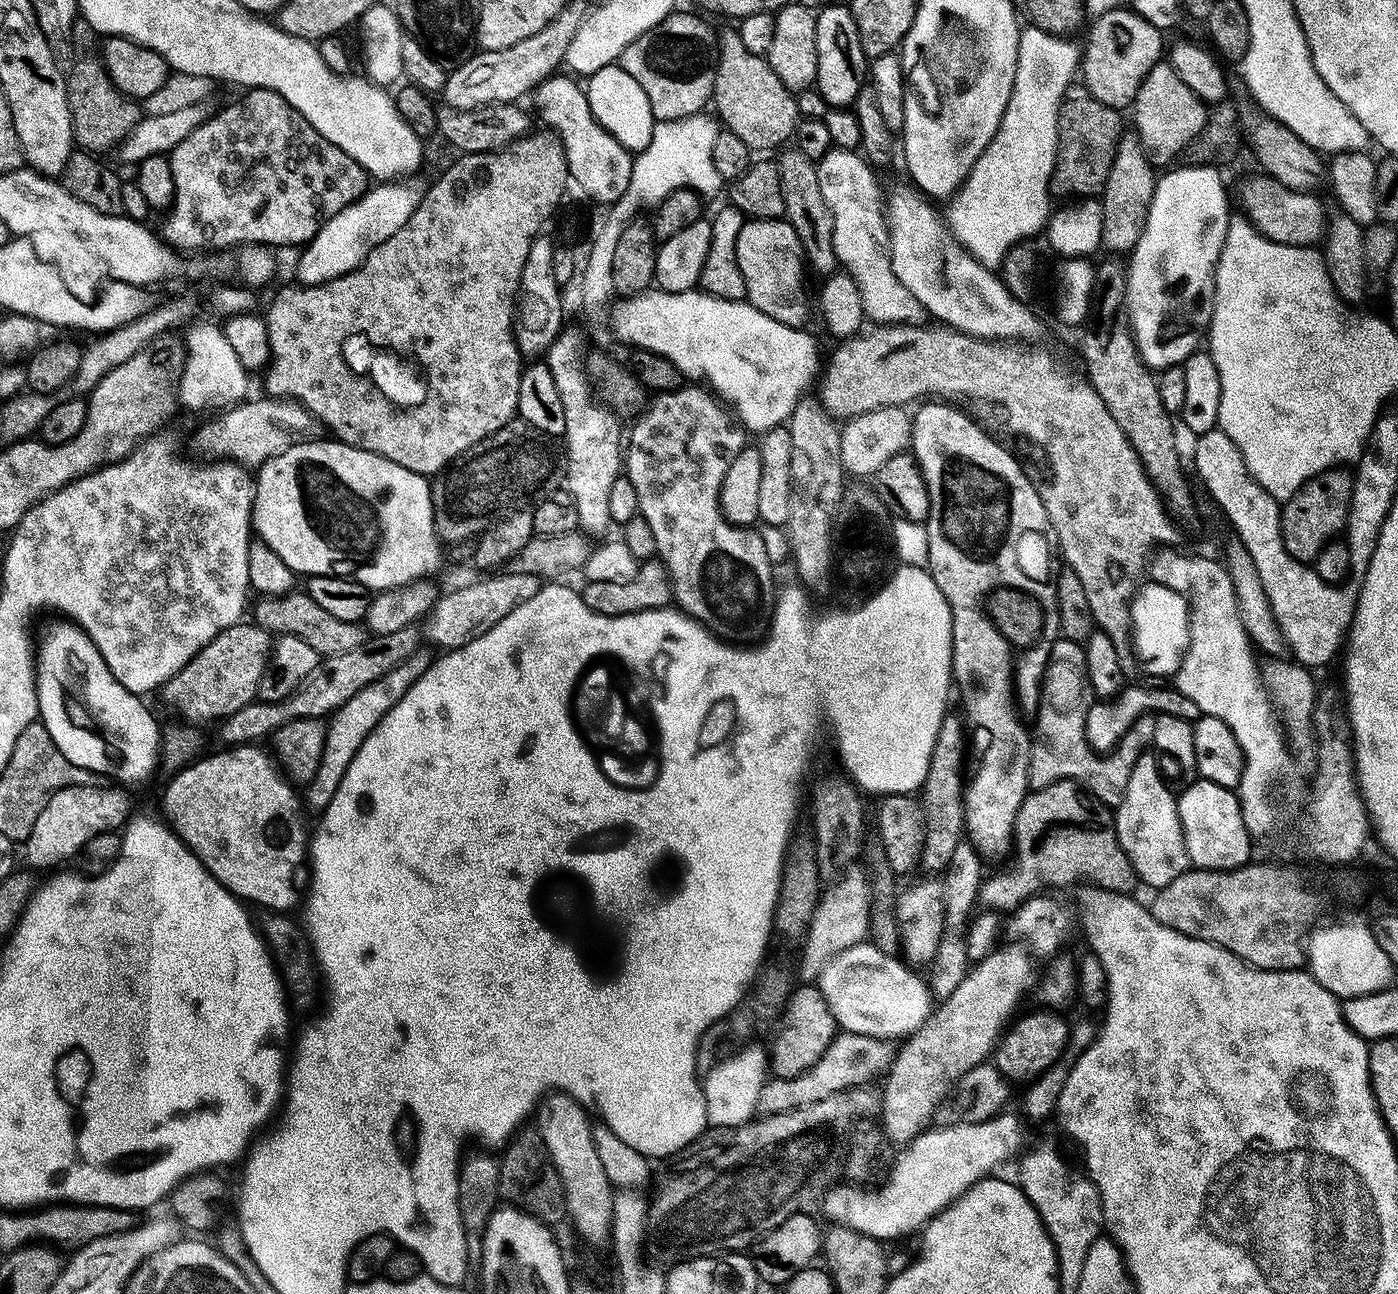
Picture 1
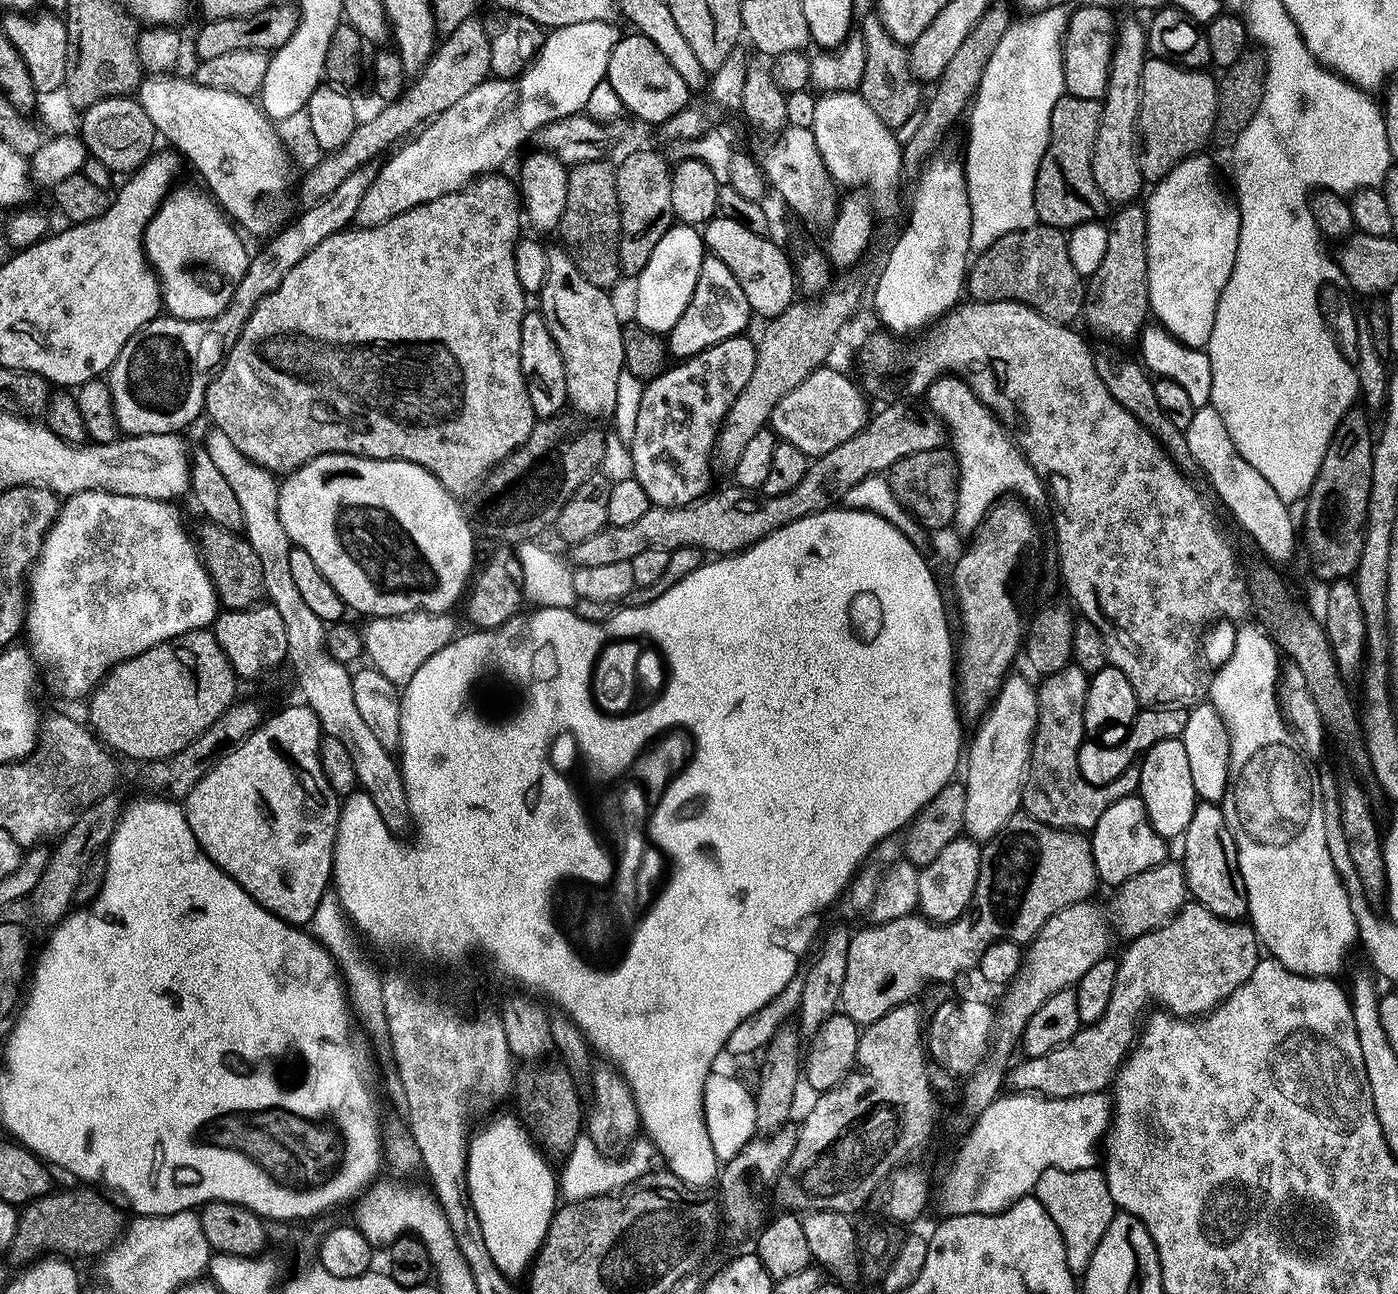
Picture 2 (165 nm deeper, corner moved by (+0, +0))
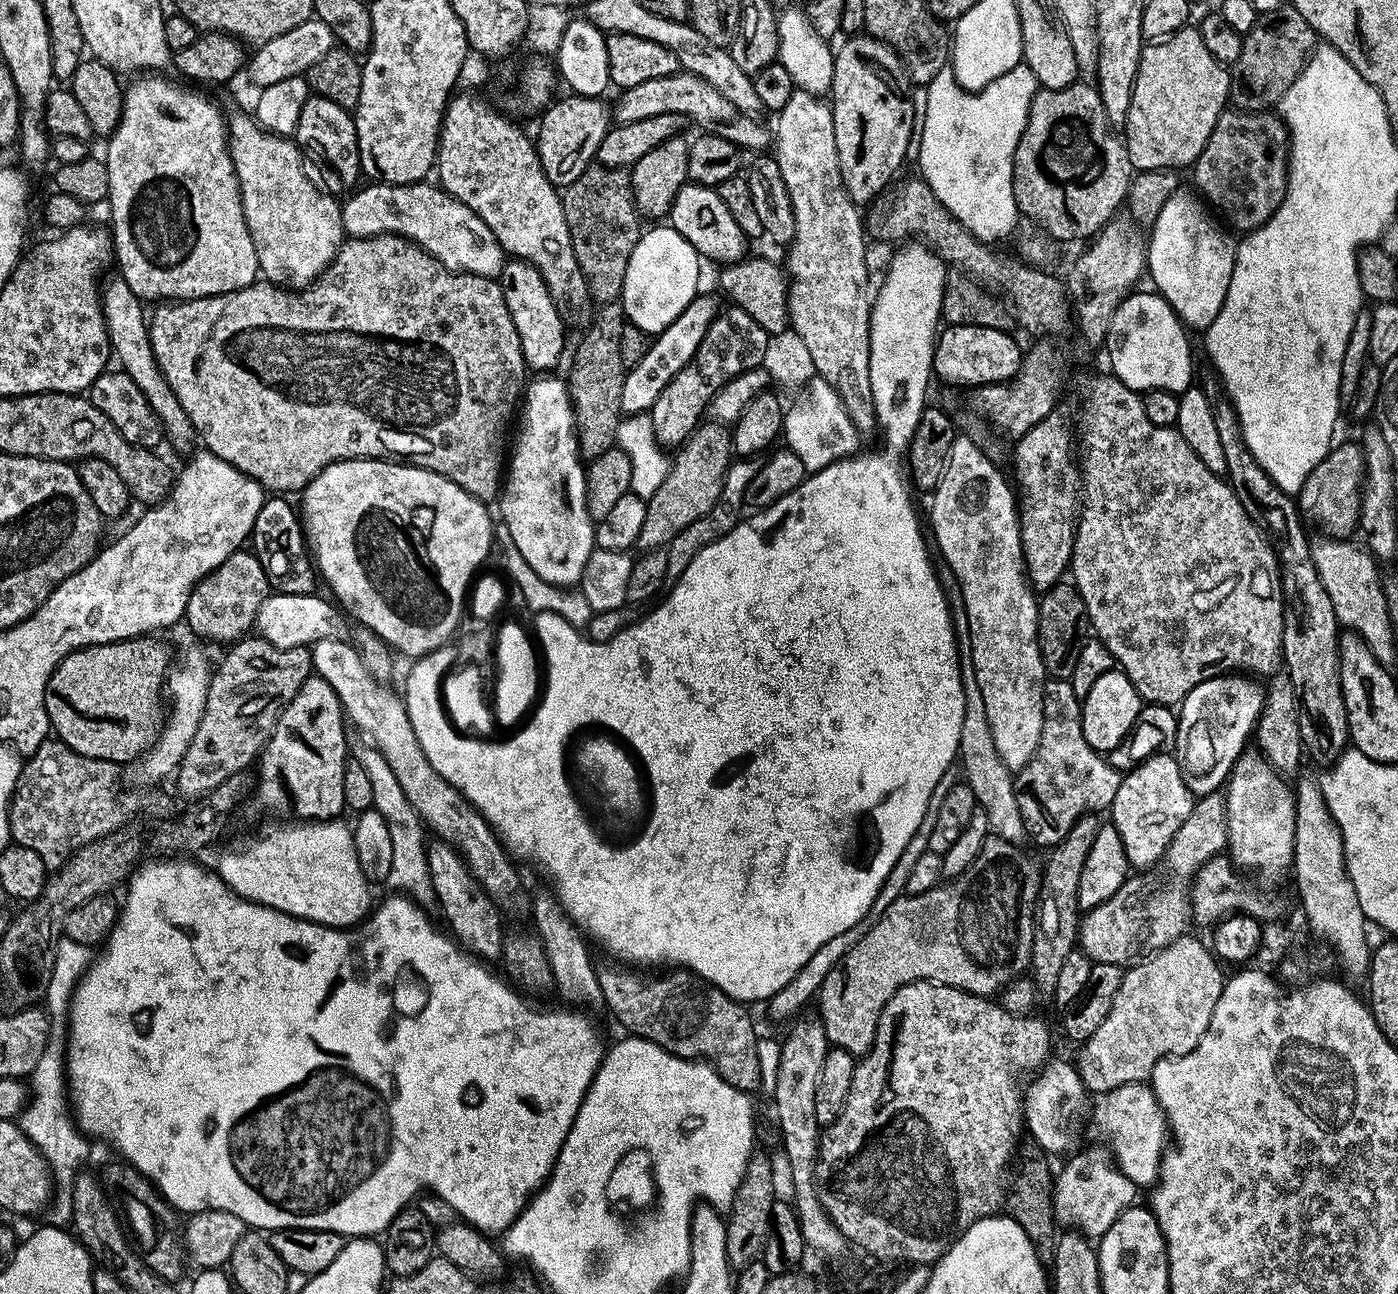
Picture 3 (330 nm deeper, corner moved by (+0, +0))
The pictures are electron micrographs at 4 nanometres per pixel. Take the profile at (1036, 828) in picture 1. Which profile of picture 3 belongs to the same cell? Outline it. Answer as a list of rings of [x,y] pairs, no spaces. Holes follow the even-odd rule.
[[[989,834],[982,842],[982,850],[978,850],[978,858],[974,858],[974,862],[970,865],[964,875],[959,877],[955,882],[944,882],[939,886],[926,890],[925,893],[920,893],[917,896],[903,894],[896,901],[891,902],[890,906],[886,907],[885,913],[873,922],[873,928],[866,933],[848,953],[845,954],[840,964],[834,966],[830,970],[830,974],[826,975],[826,980],[822,982],[818,993],[818,1002],[820,1000],[820,1012],[818,1018],[824,1024],[824,1032],[828,1035],[828,1042],[831,1047],[841,1048],[846,1050],[852,1056],[857,1058],[863,1057],[872,1049],[872,1043],[876,1037],[878,1030],[878,1018],[882,1014],[882,1010],[888,1007],[890,998],[894,998],[894,994],[902,986],[906,986],[915,980],[934,980],[938,984],[946,986],[954,986],[958,990],[968,992],[972,996],[983,996],[992,998],[1001,990],[1008,987],[1016,977],[1023,977],[1029,971],[1032,963],[1032,937],[1036,935],[1038,928],[1038,901],[1040,899],[1040,877],[1042,868],[1039,863],[1037,865],[1032,860],[1027,860],[1020,853],[1021,849],[1017,845],[1012,844],[1008,840],[1002,839],[1001,836]]]

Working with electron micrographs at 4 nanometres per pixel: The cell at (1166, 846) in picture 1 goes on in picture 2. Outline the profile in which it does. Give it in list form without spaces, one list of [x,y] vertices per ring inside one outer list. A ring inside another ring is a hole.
[[[1136,794],[1118,798],[1118,802],[1114,802],[1106,809],[1102,818],[1098,818],[1095,828],[1091,829],[1090,839],[1097,877],[1103,883],[1105,880],[1106,883],[1112,884],[1111,886],[1123,884],[1134,874],[1150,870],[1164,863],[1170,856],[1169,845],[1148,821],[1144,803]]]

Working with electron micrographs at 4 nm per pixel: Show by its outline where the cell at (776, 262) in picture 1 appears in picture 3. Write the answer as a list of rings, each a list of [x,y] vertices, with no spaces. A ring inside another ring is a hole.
[[[691,182],[683,184],[672,203],[670,213],[670,226],[690,246],[694,246],[696,253],[705,261],[717,260],[717,265],[727,266],[745,259],[749,241],[742,234],[738,222],[734,222],[730,210],[722,203],[722,198],[716,193],[715,188],[707,188],[701,184]]]

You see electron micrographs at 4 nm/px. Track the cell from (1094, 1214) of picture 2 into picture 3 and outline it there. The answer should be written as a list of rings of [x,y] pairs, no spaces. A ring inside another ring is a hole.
[[[1092,1146],[1078,1154],[1073,1153],[1070,1159],[1061,1170],[1057,1173],[1054,1180],[1054,1206],[1055,1216],[1059,1225],[1068,1226],[1066,1228],[1074,1229],[1090,1238],[1099,1238],[1114,1226],[1114,1222],[1130,1206],[1137,1203],[1136,1192],[1138,1186],[1126,1174],[1122,1174],[1114,1163],[1114,1156],[1111,1151]]]

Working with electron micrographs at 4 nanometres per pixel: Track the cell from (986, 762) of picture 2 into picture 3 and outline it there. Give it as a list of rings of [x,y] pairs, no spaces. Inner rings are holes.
[[[960,434],[957,435],[956,441],[954,442],[954,446],[950,452],[950,458],[948,459],[948,465],[946,466],[946,470],[942,474],[942,478],[938,482],[938,486],[936,488],[931,489],[930,496],[932,496],[932,505],[928,508],[928,516],[932,519],[932,532],[930,528],[930,534],[936,538],[936,544],[934,540],[934,548],[935,551],[938,553],[940,551],[939,559],[950,566],[950,570],[954,570],[954,578],[958,578],[958,586],[962,590],[962,602],[966,606],[966,622],[970,626],[970,654],[974,658],[974,674],[978,678],[978,686],[982,689],[982,703],[986,706],[986,718],[990,718],[990,734],[994,734],[994,747],[998,749],[998,754],[1002,758],[1002,762],[1006,762],[1006,766],[1013,770],[1019,770],[1026,766],[1026,762],[1030,762],[1030,758],[1034,758],[1034,750],[1038,750],[1038,738],[1042,738],[1042,718],[1044,717],[1044,694],[1046,691],[1046,683],[1044,684],[1044,672],[1046,672],[1046,665],[1043,660],[1043,654],[1040,653],[1039,648],[1039,636],[1038,636],[1038,622],[1039,622],[1039,606],[1038,606],[1038,596],[1037,593],[1032,593],[1032,588],[1028,585],[1028,580],[1030,581],[1029,573],[1026,571],[1026,565],[1024,562],[1024,554],[1023,554],[1023,542],[1022,538],[1020,537],[1020,513],[1018,511],[1018,496],[1017,493],[1014,491],[1013,485],[1010,483],[1008,485],[1008,480],[1006,477],[1000,473],[1000,464],[997,461],[992,460],[987,451],[983,447],[980,448],[976,444],[977,441],[973,439],[971,435],[968,434]]]

